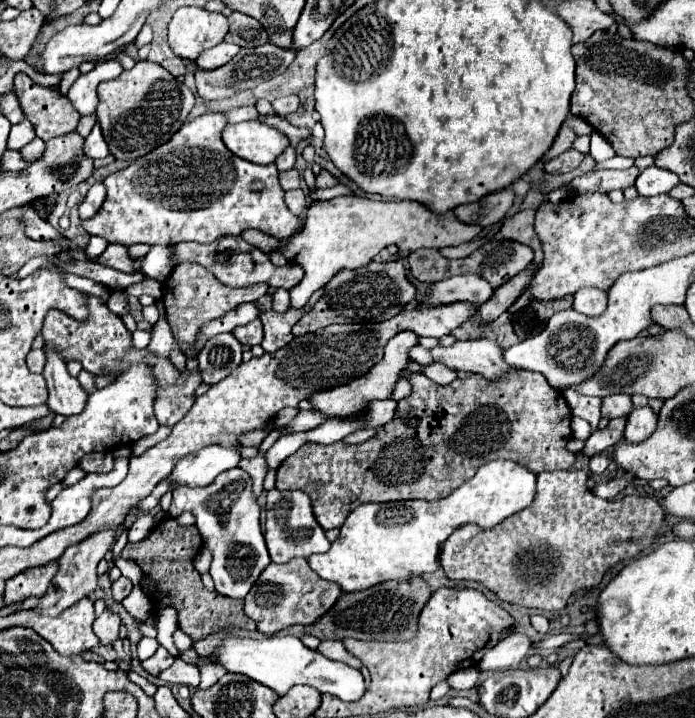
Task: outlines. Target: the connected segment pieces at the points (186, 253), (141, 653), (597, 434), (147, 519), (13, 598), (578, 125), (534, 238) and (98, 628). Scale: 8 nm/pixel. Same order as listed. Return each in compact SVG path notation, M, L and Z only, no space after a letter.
M222 237L210 245L200 245L200 243L178 243L174 245L174 253L172 253L172 263L178 265L182 261L194 261L202 267L206 267L218 281L222 281L224 285L230 287L246 287L246 285L254 285L254 283L268 283L272 287L284 287L284 289L292 289L294 285L300 283L302 279L302 267L298 263L286 263L284 267L276 267L272 265L268 253L264 253L262 249L246 243L242 237Z
M142 637L140 643L138 643L138 659L144 661L148 657L152 657L156 653L156 649L160 647L160 643L156 639L148 639L148 637Z
M612 419L606 429L594 431L594 433L586 439L584 449L582 449L580 453L586 455L586 457L594 457L594 455L602 453L604 449L612 447L612 445L618 441L618 437L624 435L624 423L626 423L626 419Z
M152 513L140 515L140 517L132 523L132 527L130 527L130 531L128 531L128 541L134 543L134 541L144 539L144 537L152 531L152 527L154 527L154 517L152 517Z
M52 561L48 565L26 569L18 573L16 577L8 579L6 581L6 605L24 601L30 595L44 595L56 571L58 571L58 561Z
M568 115L566 125L570 125L574 129L574 133L578 133L578 135L592 135L594 133L594 129L590 129L590 125L582 117L576 117L576 115Z
M526 209L526 211L518 211L516 215L508 217L504 221L504 225L500 227L500 231L494 235L494 239L512 239L524 245L530 245L536 253L538 259L538 267L544 261L544 251L542 251L542 241L534 231L534 211Z
M108 607L94 621L94 633L98 635L100 643L104 643L104 645L108 645L114 639L118 639L118 629L120 629L120 615L114 613Z

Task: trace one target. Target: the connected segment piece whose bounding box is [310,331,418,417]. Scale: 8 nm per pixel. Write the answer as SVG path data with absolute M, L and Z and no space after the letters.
M402 331L396 337L392 337L384 349L382 363L378 363L374 369L370 369L370 373L366 377L360 377L358 381L352 381L350 385L342 385L342 389L334 389L334 391L330 389L330 393L314 393L314 397L310 397L314 401L314 409L326 413L328 417L350 417L350 415L358 415L360 411L364 411L368 407L368 403L374 399L388 399L400 371L404 369L404 365L410 359L408 349L416 345L416 339L418 339L418 335L412 331Z

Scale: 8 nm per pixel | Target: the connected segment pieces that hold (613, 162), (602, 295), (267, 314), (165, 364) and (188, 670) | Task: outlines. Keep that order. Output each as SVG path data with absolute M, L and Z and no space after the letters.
M612 157L608 161L602 161L602 163L596 163L590 173L596 173L596 171L602 171L602 169L628 169L634 165L634 159L626 159L626 157Z
M582 287L580 291L574 293L574 309L578 313L584 313L588 317L600 317L606 311L608 297L606 291L596 289L596 287Z
M324 287L316 291L302 309L290 307L290 309L284 311L284 313L278 313L278 311L274 311L274 309L264 311L264 313L260 315L260 321L262 321L262 325L264 325L264 339L262 339L262 343L260 343L262 349L270 353L270 351L280 349L282 345L290 343L290 341L292 341L292 331L290 331L292 325L302 317L302 313L310 311L322 295L324 295Z
M152 359L158 381L160 381L160 395L154 403L156 419L160 425L174 427L192 407L194 403L194 389L202 383L200 373L178 373L170 361Z
M176 659L166 671L162 671L160 681L164 683L174 683L174 685L186 685L190 689L196 689L200 683L200 671L196 665L184 663L182 659Z

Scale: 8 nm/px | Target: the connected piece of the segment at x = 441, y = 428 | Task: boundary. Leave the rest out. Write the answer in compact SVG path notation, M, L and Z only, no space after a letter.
M516 369L502 375L500 379L506 379L506 381L486 381L482 375L468 375L468 377L462 377L462 379L456 379L454 383L442 387L442 385L436 385L434 381L430 381L428 377L424 377L422 373L412 373L408 377L410 385L412 385L412 393L404 399L398 401L398 407L396 407L396 413L394 413L394 419L386 425L382 425L378 429L378 433L374 437L370 437L368 441L364 443L358 443L358 445L346 445L346 443L332 443L332 445L320 445L320 443L306 443L302 445L294 455L290 455L280 467L278 467L278 479L276 479L276 489L302 489L304 493L308 493L308 497L312 499L312 507L314 507L314 515L316 515L316 521L320 523L322 529L334 529L334 527L342 527L342 523L346 521L348 513L358 507L360 503L384 503L384 501L400 501L400 499L426 499L426 501L434 501L434 499L442 499L442 497L448 497L454 489L458 489L460 485L464 485L472 475L474 471L492 461L492 459L510 459L510 461L516 461L520 465L524 465L528 471L532 473L542 473L542 471L558 471L558 469L570 469L572 463L574 463L574 453L570 455L570 451L566 449L568 441L570 441L570 419L572 419L572 413L570 413L570 407L564 399L564 395L556 389L552 389L548 385L548 381L540 375L540 373L534 373L534 371L522 371L522 369Z

